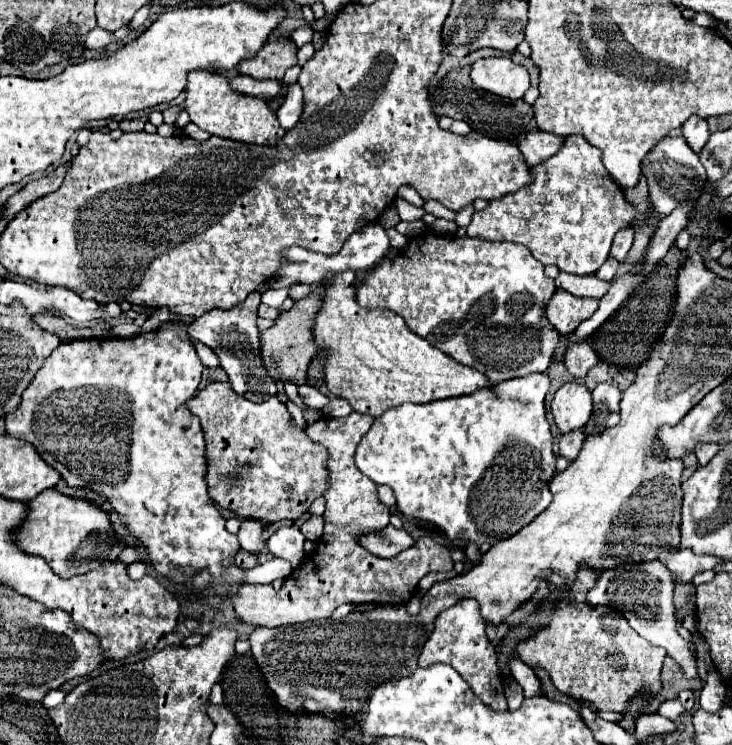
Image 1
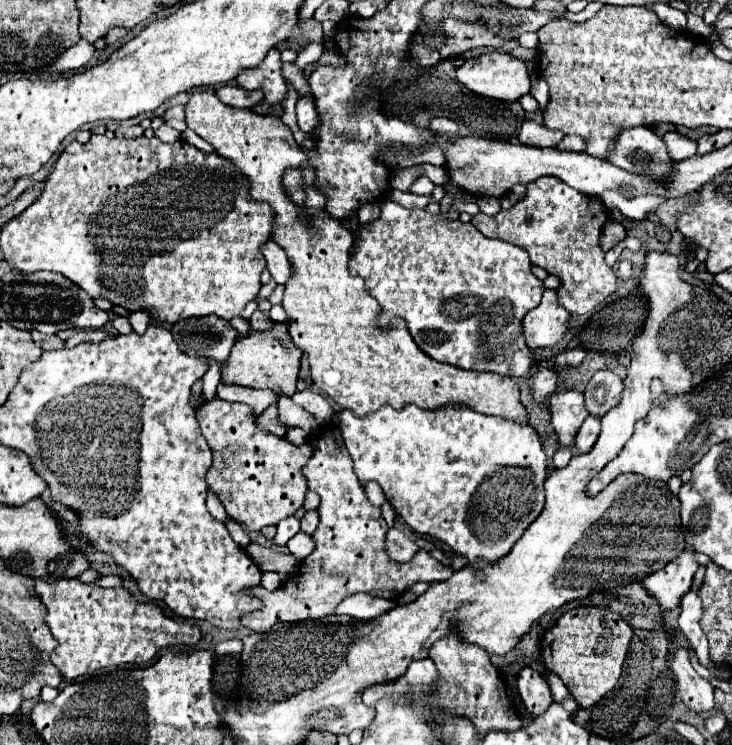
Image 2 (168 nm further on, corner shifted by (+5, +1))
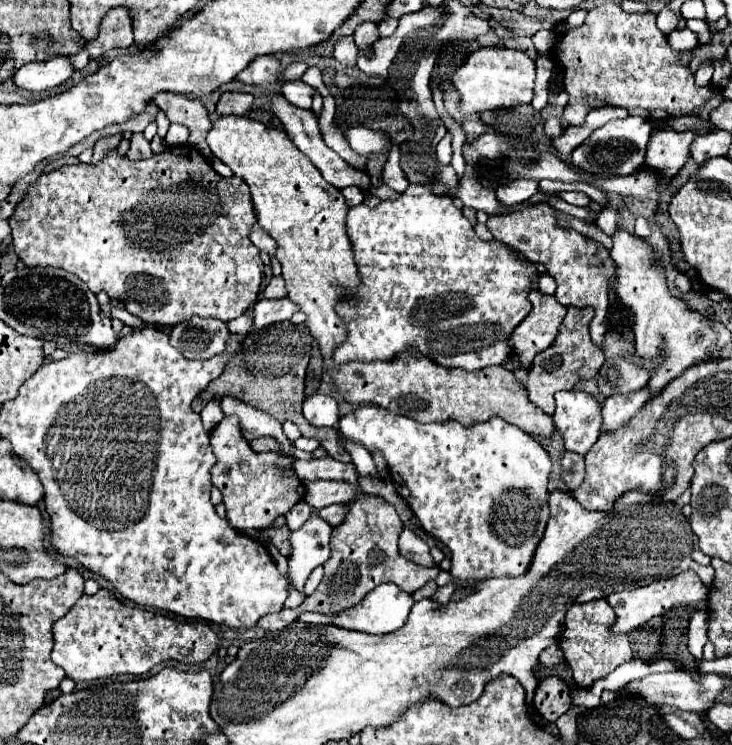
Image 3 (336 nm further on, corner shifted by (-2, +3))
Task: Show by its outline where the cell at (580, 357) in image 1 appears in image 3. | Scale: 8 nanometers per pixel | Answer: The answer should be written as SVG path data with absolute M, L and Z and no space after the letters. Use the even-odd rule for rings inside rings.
M567 308L561 325L561 336L557 336L559 340L555 340L547 350L537 354L529 368L527 386L525 386L529 392L529 400L549 416L555 412L555 404L553 404L555 390L561 390L563 382L567 382L567 388L571 390L579 378L593 378L599 372L601 364L605 362L601 348L593 344L589 332L589 325L594 315L593 308Z

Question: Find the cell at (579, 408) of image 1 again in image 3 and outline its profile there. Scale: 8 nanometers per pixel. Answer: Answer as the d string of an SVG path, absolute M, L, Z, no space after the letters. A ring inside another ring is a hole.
M563 390L555 394L555 414L553 414L553 422L555 428L559 430L559 434L563 436L565 448L577 454L587 454L589 448L597 442L599 438L599 424L601 424L601 406L597 402L597 398L593 394L587 392L579 392L579 390Z

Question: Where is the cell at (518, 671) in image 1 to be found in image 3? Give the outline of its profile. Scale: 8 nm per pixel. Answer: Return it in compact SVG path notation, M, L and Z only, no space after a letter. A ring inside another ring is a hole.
M547 676L539 680L535 688L535 710L549 722L555 722L561 714L569 710L569 692L571 688L567 686L565 680L557 676Z

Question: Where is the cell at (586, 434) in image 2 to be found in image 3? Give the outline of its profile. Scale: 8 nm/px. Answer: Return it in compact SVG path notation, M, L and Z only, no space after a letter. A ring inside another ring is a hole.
M645 388L641 392L633 392L633 396L609 396L605 398L603 406L601 406L601 432L613 432L621 426L625 426L639 408L645 406L645 402L649 400L649 392L645 392Z

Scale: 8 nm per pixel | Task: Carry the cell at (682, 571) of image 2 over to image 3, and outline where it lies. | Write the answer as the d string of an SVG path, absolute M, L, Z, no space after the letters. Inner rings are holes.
M685 570L673 578L667 580L655 580L647 586L635 588L635 590L623 590L623 592L613 592L605 600L613 606L617 620L613 624L613 632L629 632L645 622L649 622L655 616L663 616L667 610L671 610L677 604L699 604L707 598L707 588L701 584L699 576L693 570Z

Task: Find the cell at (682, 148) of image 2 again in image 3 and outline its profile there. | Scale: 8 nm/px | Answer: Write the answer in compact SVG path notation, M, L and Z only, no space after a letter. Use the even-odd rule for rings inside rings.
M655 132L649 140L649 156L645 156L645 166L657 168L657 172L665 170L665 176L675 176L691 156L693 138L693 132Z

